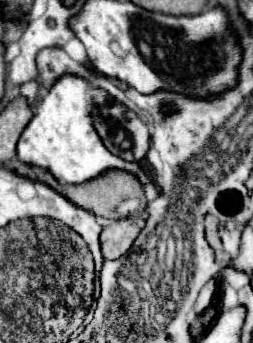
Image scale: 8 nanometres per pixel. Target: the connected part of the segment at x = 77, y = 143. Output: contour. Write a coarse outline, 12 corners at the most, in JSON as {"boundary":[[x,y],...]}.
{"boundary":[[73,73],[41,97],[17,143],[19,161],[65,185],[111,169],[151,182],[113,157],[93,109],[113,103]]}

